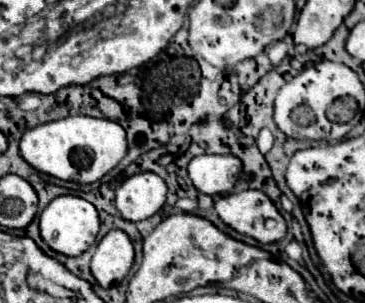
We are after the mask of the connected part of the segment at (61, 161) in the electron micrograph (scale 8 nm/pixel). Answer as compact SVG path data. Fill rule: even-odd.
M71 116L41 126L29 128L21 136L21 156L39 172L51 174L61 180L73 180L79 184L89 184L113 170L127 152L125 130L119 122L93 116ZM45 160L45 166L43 166ZM49 160L49 162L47 162Z

